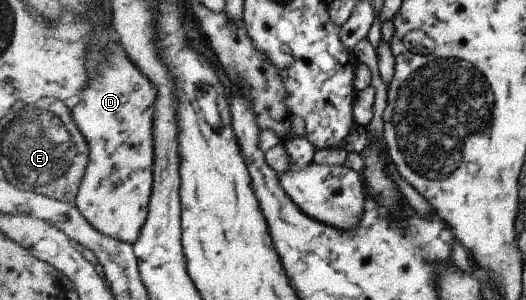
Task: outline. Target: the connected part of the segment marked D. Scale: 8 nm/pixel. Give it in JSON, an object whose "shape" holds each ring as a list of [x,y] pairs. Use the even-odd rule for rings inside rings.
{"shape":[[[119,44],[110,45],[110,53],[108,54],[109,60],[105,61],[100,67],[100,74],[93,79],[91,77],[91,82],[87,86],[81,96],[81,101],[73,108],[74,118],[77,121],[77,124],[80,126],[80,129],[83,131],[83,134],[88,138],[91,157],[88,173],[85,175],[84,185],[80,190],[78,196],[77,205],[81,209],[81,212],[89,219],[89,222],[93,223],[93,226],[96,226],[103,234],[109,235],[110,237],[121,239],[122,241],[135,244],[141,235],[144,233],[145,225],[150,215],[152,196],[156,186],[156,177],[155,177],[155,164],[156,164],[156,136],[155,136],[155,120],[153,120],[153,112],[155,112],[155,100],[157,100],[157,88],[155,84],[131,62],[131,58],[127,56],[127,52],[119,46]]]}

